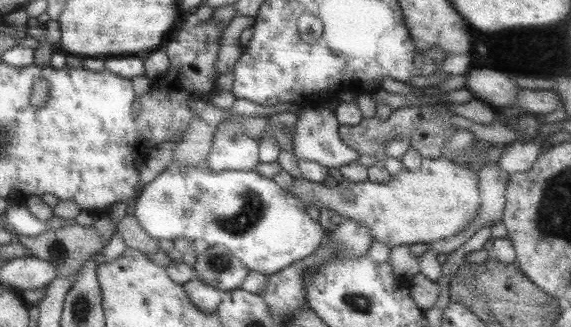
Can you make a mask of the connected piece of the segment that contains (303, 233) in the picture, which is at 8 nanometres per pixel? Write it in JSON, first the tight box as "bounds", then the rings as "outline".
{"bounds":[134,164,327,275],"outline":[[[170,164],[162,174],[144,185],[134,204],[135,217],[152,238],[171,241],[187,238],[191,241],[203,240],[209,245],[222,245],[249,270],[258,270],[266,275],[280,272],[293,262],[310,256],[318,250],[327,233],[318,220],[308,215],[305,204],[296,195],[256,171],[212,172],[202,165],[192,168]]]}

